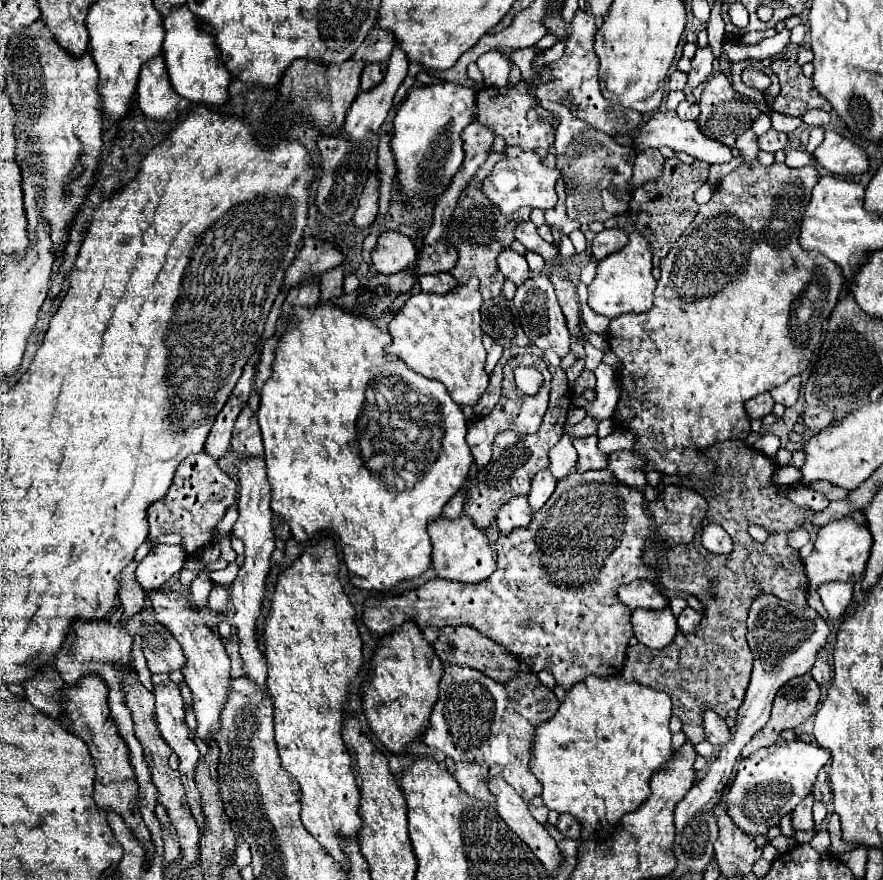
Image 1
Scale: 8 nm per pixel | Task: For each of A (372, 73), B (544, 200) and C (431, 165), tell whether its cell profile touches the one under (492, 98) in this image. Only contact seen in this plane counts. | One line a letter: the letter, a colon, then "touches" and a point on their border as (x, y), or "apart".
A: apart
B: touches (521, 148)
C: touches (475, 106)

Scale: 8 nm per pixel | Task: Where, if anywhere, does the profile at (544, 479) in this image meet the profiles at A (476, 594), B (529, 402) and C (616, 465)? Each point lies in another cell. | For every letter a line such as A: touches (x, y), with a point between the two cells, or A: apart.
A: touches (547, 500)
B: apart
C: apart

